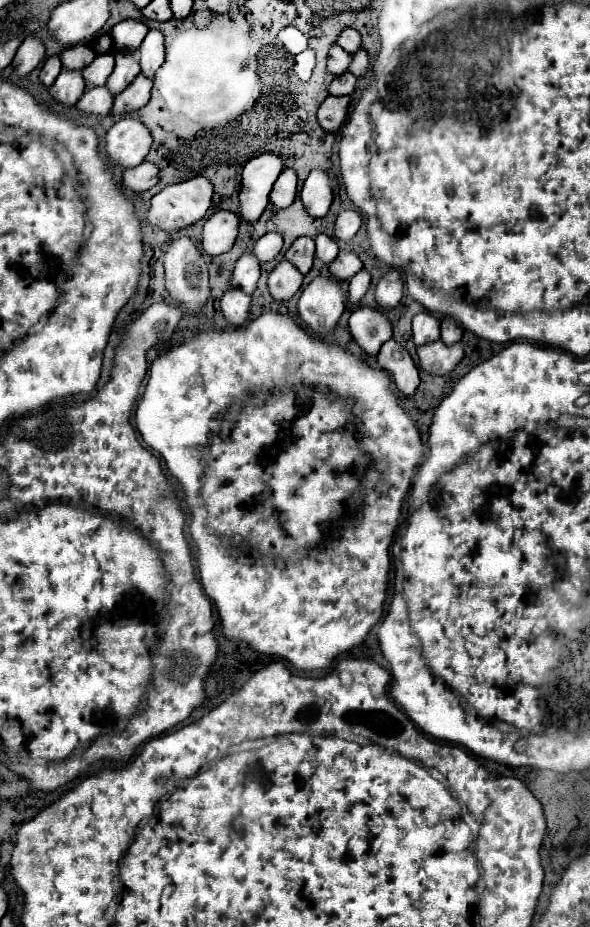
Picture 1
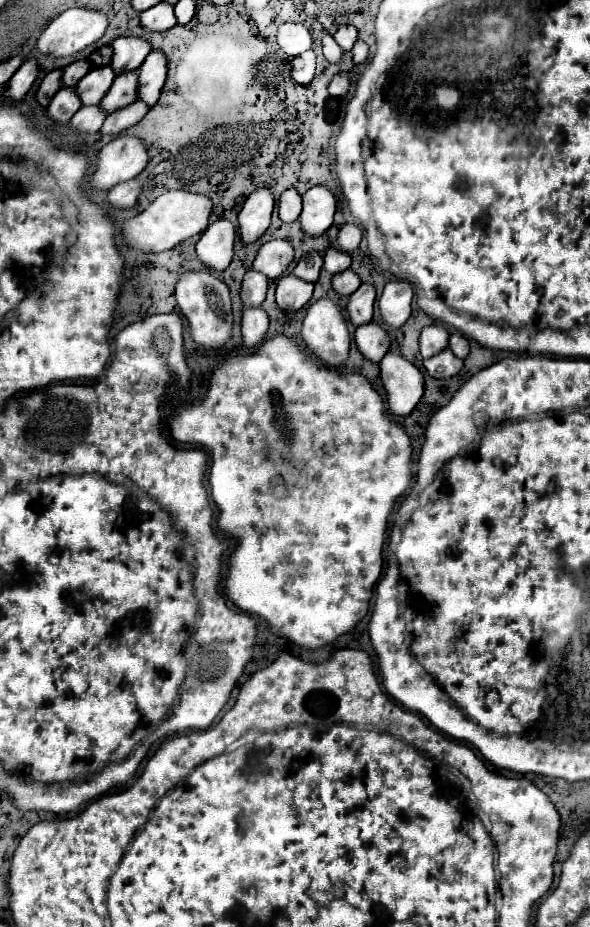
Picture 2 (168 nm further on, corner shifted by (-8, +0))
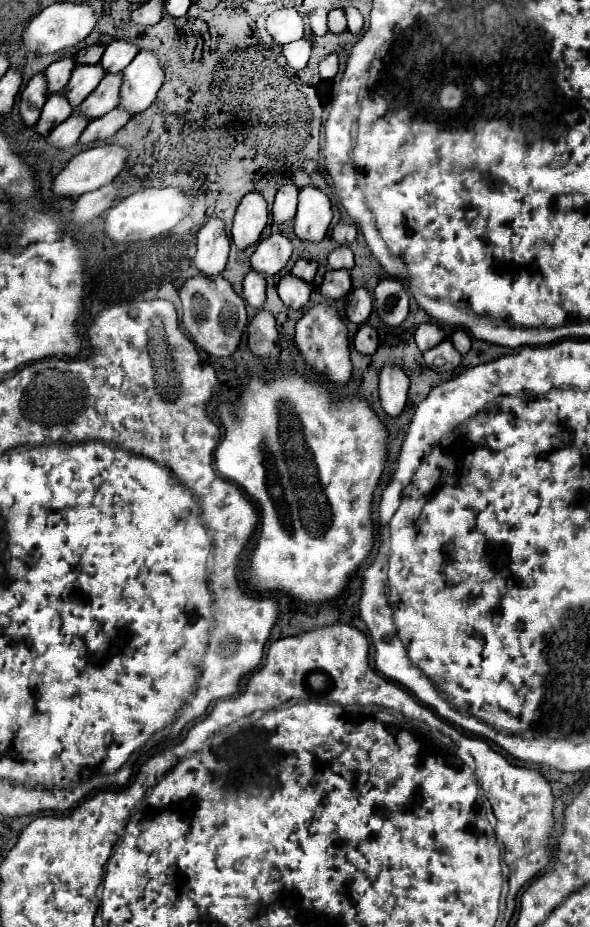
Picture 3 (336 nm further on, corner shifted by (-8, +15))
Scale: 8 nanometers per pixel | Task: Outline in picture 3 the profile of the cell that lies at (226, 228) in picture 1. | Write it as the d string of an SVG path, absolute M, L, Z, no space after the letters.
M210 218L198 230L198 252L196 252L196 266L206 276L216 276L224 270L228 260L230 240L220 218Z

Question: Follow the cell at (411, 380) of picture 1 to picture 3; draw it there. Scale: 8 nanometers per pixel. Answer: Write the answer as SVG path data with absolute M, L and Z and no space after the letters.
M386 364L380 372L380 404L388 416L398 416L406 404L410 376L398 364Z

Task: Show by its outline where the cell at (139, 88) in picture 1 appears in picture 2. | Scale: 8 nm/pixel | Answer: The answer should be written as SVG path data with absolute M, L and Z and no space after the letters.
M134 101L132 105L110 113L104 121L104 127L100 129L100 135L120 135L120 133L128 131L148 113L148 109L150 107L144 105L142 101Z

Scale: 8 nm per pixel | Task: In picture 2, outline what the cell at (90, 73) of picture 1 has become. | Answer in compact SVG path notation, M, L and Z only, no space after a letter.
M106 65L106 67L92 67L74 87L76 93L80 95L82 105L98 105L102 101L102 97L106 95L106 91L110 89L112 81L114 81L114 71Z

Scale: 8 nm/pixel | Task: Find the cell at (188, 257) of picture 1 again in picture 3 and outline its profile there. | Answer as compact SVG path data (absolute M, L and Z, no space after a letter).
M196 276L182 284L180 300L184 306L182 324L192 334L194 342L210 356L230 356L248 322L246 304L238 298L232 284L224 276Z

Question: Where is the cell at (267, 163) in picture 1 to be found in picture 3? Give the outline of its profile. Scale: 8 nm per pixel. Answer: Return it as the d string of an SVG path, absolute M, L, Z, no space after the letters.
M250 192L242 198L234 224L232 224L232 240L234 244L244 250L260 240L262 230L268 224L268 204L262 194Z

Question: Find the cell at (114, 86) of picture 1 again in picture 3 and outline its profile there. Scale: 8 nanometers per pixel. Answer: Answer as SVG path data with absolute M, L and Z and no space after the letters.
M106 74L104 80L96 86L96 92L80 104L80 112L86 112L88 118L102 116L104 112L110 112L120 102L120 86L122 86L122 74Z

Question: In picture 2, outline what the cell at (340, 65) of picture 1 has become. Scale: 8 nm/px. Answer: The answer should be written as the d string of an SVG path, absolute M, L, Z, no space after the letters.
M332 35L322 37L322 53L330 63L338 63L342 59L342 49L340 49L340 45L334 43Z

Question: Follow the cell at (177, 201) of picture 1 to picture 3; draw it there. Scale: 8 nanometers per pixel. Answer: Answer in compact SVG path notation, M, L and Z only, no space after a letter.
M148 188L140 190L124 200L118 200L106 216L104 232L116 242L140 242L152 240L160 234L170 232L180 224L192 210L192 198L182 188Z

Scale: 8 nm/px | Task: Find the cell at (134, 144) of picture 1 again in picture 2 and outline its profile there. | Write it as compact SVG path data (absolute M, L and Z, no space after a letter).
M120 135L102 147L98 153L96 171L92 173L90 185L94 191L110 191L110 187L134 179L142 173L148 163L146 147L136 137Z

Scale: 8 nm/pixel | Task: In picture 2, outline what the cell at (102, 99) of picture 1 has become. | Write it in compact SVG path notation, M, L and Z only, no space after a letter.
M98 105L80 107L80 111L70 119L70 129L76 133L98 133L104 119L106 115Z

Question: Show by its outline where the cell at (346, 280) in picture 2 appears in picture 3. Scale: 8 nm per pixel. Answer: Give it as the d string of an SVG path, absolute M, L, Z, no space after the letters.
M328 270L320 290L328 298L344 298L352 290L350 272L348 270Z

